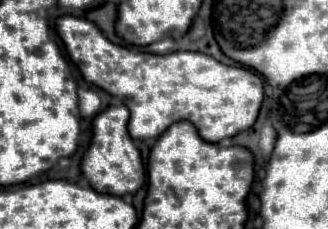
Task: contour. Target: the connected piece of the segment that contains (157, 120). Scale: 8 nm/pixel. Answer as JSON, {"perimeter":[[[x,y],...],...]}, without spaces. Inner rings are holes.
{"perimeter":[[[62,16],[56,28],[82,76],[128,104],[128,132],[132,138],[158,138],[170,124],[190,120],[206,142],[220,142],[222,138],[232,138],[252,128],[258,118],[264,84],[256,72],[244,66],[228,66],[202,52],[170,52],[158,56],[128,50],[112,44],[102,30],[86,18]]]}

